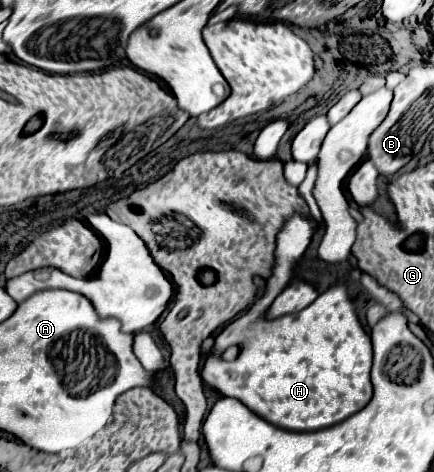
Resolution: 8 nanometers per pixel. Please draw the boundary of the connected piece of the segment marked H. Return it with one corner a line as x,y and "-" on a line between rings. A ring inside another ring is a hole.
300,212
284,220
278,232
274,268
266,280
264,294
244,316
232,320
216,336
216,354
202,368
202,380
222,396
236,398
266,422
294,432
334,426
360,412
372,398
372,342
356,316
353,302
348,300
344,284
332,286
302,312
274,320
266,318
266,309
291,280
296,263
311,242
314,228
316,220
-
228,346
240,348
238,358
232,362
224,362
218,356

